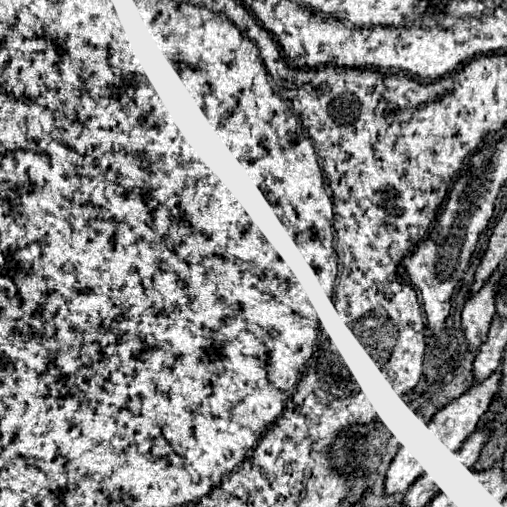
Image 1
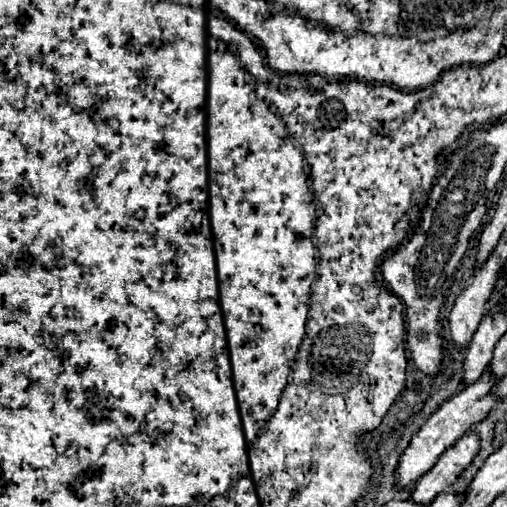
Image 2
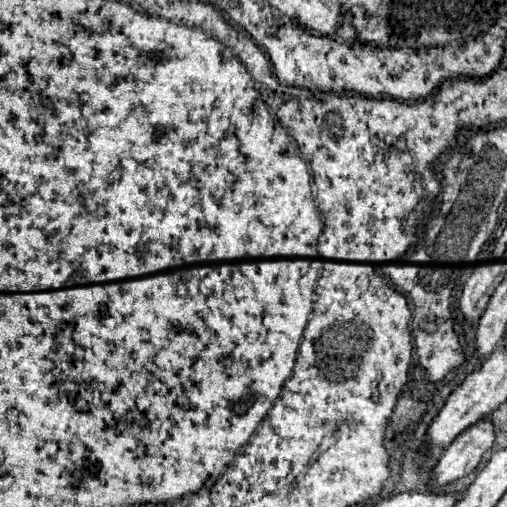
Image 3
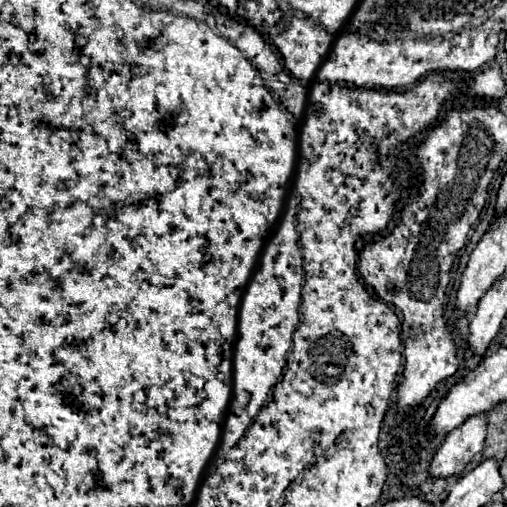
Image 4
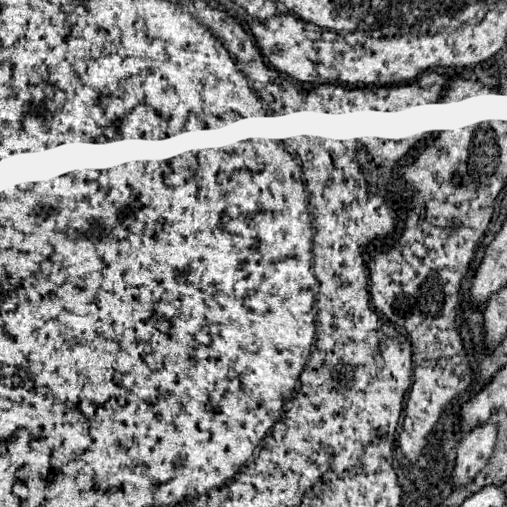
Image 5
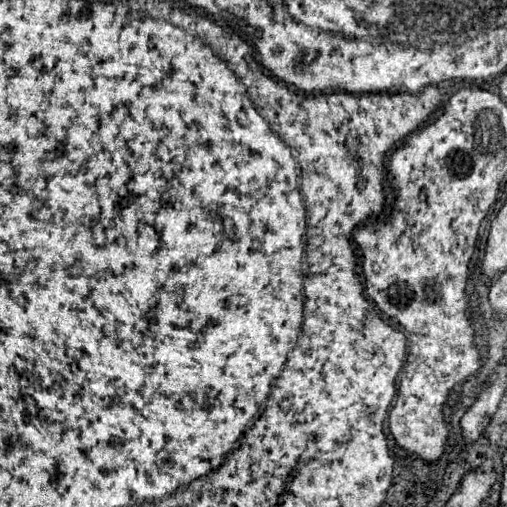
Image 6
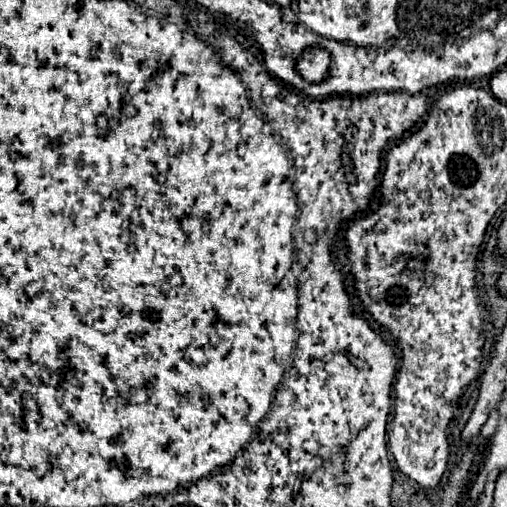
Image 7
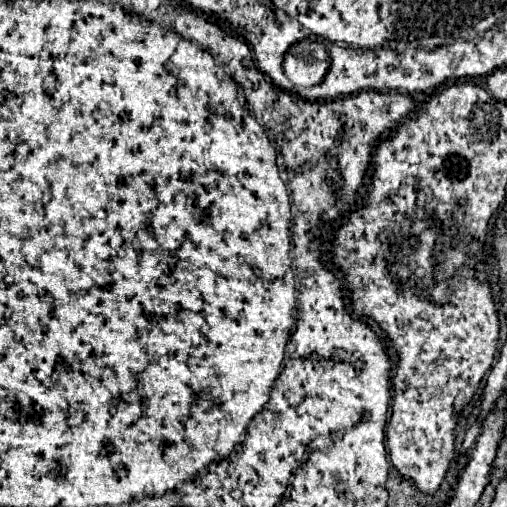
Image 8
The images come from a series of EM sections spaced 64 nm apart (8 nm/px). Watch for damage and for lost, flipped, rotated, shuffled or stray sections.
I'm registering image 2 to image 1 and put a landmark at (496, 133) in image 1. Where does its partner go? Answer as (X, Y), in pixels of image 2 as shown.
(483, 138)

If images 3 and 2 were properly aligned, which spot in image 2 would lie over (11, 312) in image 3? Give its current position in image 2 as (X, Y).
(16, 323)

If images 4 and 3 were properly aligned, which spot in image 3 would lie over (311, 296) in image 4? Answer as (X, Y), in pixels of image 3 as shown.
(323, 293)

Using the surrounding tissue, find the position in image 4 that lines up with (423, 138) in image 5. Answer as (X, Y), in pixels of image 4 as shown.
(414, 124)

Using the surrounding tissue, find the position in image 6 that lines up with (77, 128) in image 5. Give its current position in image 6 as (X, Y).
(82, 145)

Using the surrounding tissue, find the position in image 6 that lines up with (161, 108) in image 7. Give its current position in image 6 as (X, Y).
(162, 110)

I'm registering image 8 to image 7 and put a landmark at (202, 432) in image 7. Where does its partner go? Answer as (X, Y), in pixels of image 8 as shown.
(199, 433)

